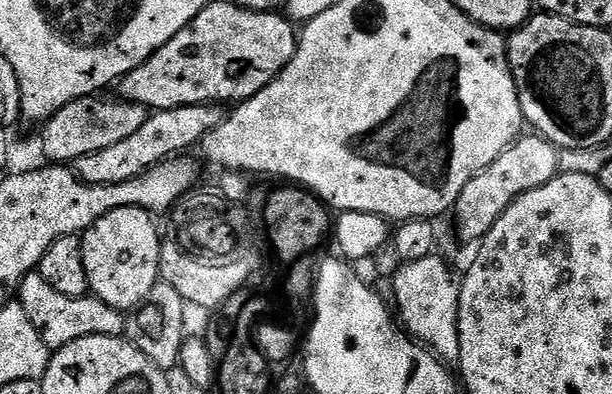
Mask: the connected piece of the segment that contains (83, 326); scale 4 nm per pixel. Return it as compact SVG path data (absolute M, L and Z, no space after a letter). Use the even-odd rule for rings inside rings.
M38 273L26 275L20 281L17 302L25 309L29 321L33 321L41 341L52 349L73 345L73 341L94 335L122 336L127 330L128 316L124 312L105 305L105 301L90 294L85 297L65 297L65 293L57 293L57 289L51 288L49 281Z

